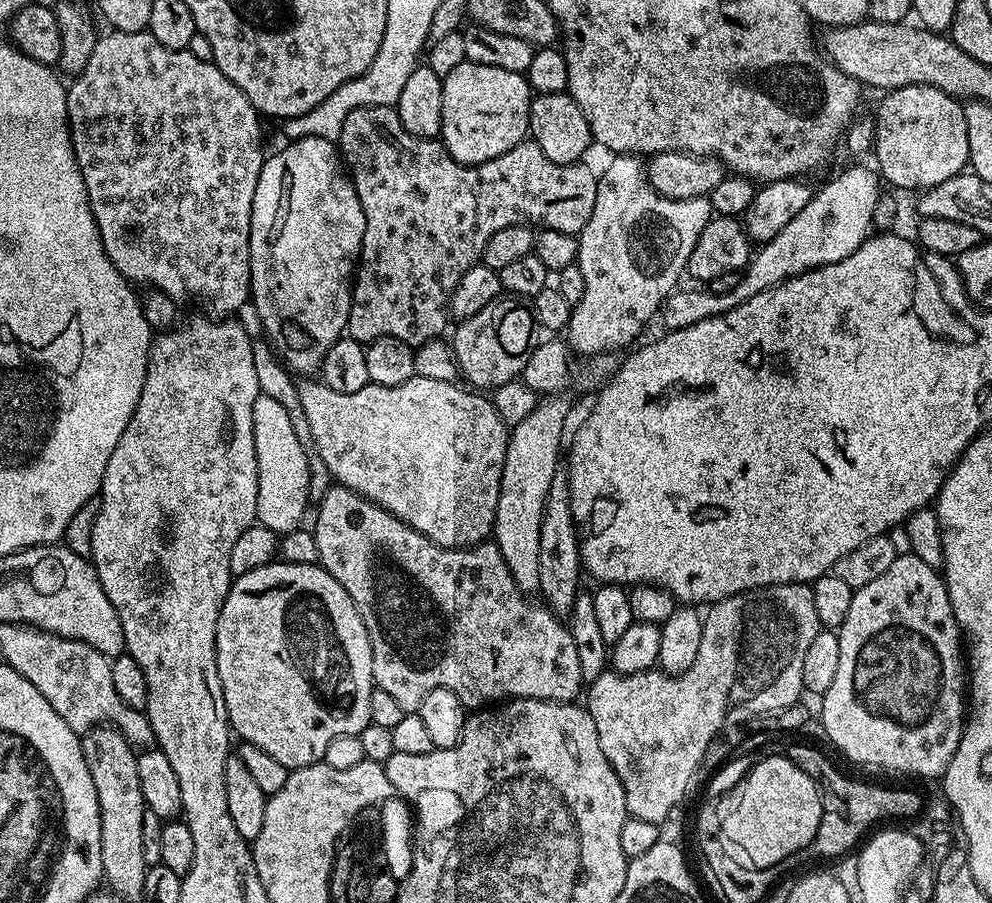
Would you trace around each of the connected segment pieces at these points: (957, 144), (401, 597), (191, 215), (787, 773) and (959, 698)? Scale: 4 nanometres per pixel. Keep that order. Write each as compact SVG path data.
M902 86L891 89L874 115L876 138L874 153L880 163L878 172L885 181L896 188L930 189L948 178L953 178L969 167L968 162L968 127L961 101L954 96L947 96L934 86Z
M332 486L332 489L321 498L320 509L316 512L316 525L311 531L318 542L320 567L325 568L343 586L346 594L350 594L366 626L366 634L370 638L370 650L372 651L372 678L375 687L386 690L386 694L392 695L398 701L398 706L402 706L405 714L419 712L422 698L426 698L430 690L439 688L454 690L454 694L458 694L458 698L468 710L480 710L493 702L510 700L556 700L559 704L567 704L575 701L579 692L581 695L586 682L582 678L582 665L578 662L578 650L574 647L572 631L551 608L540 602L531 604L528 601L531 599L521 592L519 586L514 582L495 542L474 544L471 548L443 548L430 542L430 538L418 534L418 530L406 526L406 522L394 518L394 514L382 510L382 506L370 502L365 496L359 496L352 489L343 486Z
M112 30L112 31L109 31L109 32L108 32L108 33L107 33L107 34L108 34L108 35L109 35L109 36L104 36L104 35L101 35L101 36L100 36L100 37L99 37L99 39L97 39L97 41L96 41L96 45L95 45L95 46L94 46L94 54L90 54L90 62L86 62L86 70L82 70L82 71L81 71L81 72L80 72L80 73L79 73L79 74L78 74L78 75L76 75L76 77L75 77L75 78L74 78L74 79L73 79L73 80L72 80L72 81L71 81L71 83L72 83L72 84L71 84L71 83L69 83L69 84L68 84L68 85L67 85L67 90L68 90L68 129L69 129L69 130L70 130L70 134L71 134L71 135L72 135L72 149L73 149L73 150L74 150L74 158L75 158L75 159L76 159L76 161L77 161L77 162L78 162L78 170L82 170L82 182L86 182L86 194L87 194L87 195L88 195L88 201L89 201L89 202L90 202L90 210L91 210L91 211L92 211L92 213L93 213L93 214L94 214L94 222L95 222L95 223L96 223L96 225L97 225L97 226L98 226L98 234L99 234L99 235L100 235L100 237L101 237L101 238L102 238L102 246L103 246L103 247L104 247L104 249L105 249L105 250L106 250L106 254L107 254L107 255L108 255L108 257L109 257L109 258L110 258L110 262L114 262L114 266L115 266L115 267L116 267L116 269L118 269L118 271L120 271L120 273L122 273L122 275L124 275L124 276L125 276L125 278L126 278L126 279L127 279L127 280L128 280L128 281L130 281L130 282L131 282L131 283L132 283L132 284L133 284L133 285L136 285L136 286L141 286L141 285L140 285L140 284L148 284L148 285L144 285L144 286L151 286L151 287L152 287L152 288L153 288L153 289L155 289L155 291L157 291L157 292L164 292L164 293L165 293L165 294L166 294L166 295L167 295L167 296L170 296L170 297L172 297L172 299L173 299L173 300L175 300L175 301L177 301L177 302L183 302L183 300L184 300L184 299L186 299L186 298L187 298L187 296L189 296L189 298L190 298L190 299L192 299L192 300L201 300L201 302L202 302L202 303L204 303L204 304L208 304L208 308L209 308L209 310L208 310L208 309L207 309L207 311L208 311L208 312L209 312L209 313L212 313L212 314L215 314L215 315L216 315L216 316L217 316L217 317L220 317L220 318L224 318L224 317L227 317L227 316L228 316L228 315L229 315L229 314L236 314L236 311L238 311L238 310L239 310L239 308L240 308L240 307L242 307L242 306L243 306L243 304L244 304L244 303L245 303L245 304L246 304L246 305L247 305L247 304L248 304L248 303L249 303L249 300L250 300L250 289L251 289L251 287L252 287L252 275L251 275L251 274L250 274L250 218L251 218L251 217L252 217L252 207L253 207L253 206L254 206L254 190L258 190L258 174L259 174L259 173L260 173L260 171L261 171L261 170L262 170L262 166L263 166L263 165L264 165L264 162L265 162L265 159L266 159L266 152L263 152L263 150L262 150L262 149L260 149L260 123L262 123L262 117L261 117L261 115L260 115L260 113L259 113L259 112L257 112L257 110L256 110L256 107L255 107L255 106L254 106L254 105L253 105L253 104L252 104L252 103L250 103L250 101L248 101L248 99L247 99L247 98L246 98L246 94L242 94L242 90L238 90L238 86L234 86L234 82L230 82L230 78L226 78L226 74L222 74L222 70L218 70L218 69L217 69L217 68L216 68L216 65L215 65L215 64L213 64L213 63L212 63L212 62L202 62L202 58L194 58L194 54L190 54L190 53L189 53L189 52L188 52L188 51L187 51L187 50L170 50L170 49L169 49L169 48L167 48L167 47L166 47L166 46L162 46L162 42L158 42L158 38L154 38L154 37L153 37L153 36L152 36L152 35L151 35L151 34L149 34L149 33L148 33L148 31L146 31L146 30L145 30L145 31L142 31L142 32L117 32L117 31L115 31L115 30Z
M785 755L759 759L747 776L719 797L718 823L726 850L742 866L769 868L811 845L824 805L816 783Z
M913 554L906 556L896 556L894 562L885 570L878 578L874 578L874 582L866 582L866 586L855 589L850 602L850 611L846 613L846 622L842 622L842 626L838 630L840 641L838 642L838 670L834 673L834 683L830 685L830 690L826 690L822 694L824 700L820 704L820 720L824 723L824 732L828 735L828 740L845 756L848 760L853 760L856 764L873 764L876 768L889 768L892 772L909 772L912 776L936 776L943 777L944 772L950 766L950 758L954 758L954 750L958 750L958 742L964 737L964 726L966 723L966 660L962 655L962 633L958 622L954 618L954 610L950 606L950 594L948 593L948 585L944 583L943 575L937 569L926 566L926 562L922 562L922 558L918 558Z

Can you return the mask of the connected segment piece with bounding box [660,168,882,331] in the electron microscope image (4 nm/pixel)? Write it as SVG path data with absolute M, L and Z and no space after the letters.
M848 168L845 172L838 173L833 180L828 181L821 188L817 187L812 193L810 202L806 202L803 210L794 218L790 218L788 225L779 234L774 234L774 238L765 242L748 261L747 268L743 269L740 284L734 286L734 290L727 291L722 295L708 288L705 290L683 290L682 288L673 292L661 305L660 319L662 318L663 327L667 331L684 329L686 326L692 326L694 322L705 321L706 318L728 313L730 310L742 306L742 302L754 298L754 294L762 294L766 290L776 288L782 282L800 276L803 272L837 264L842 262L842 258L850 258L850 254L854 254L854 250L858 250L862 246L862 242L868 239L874 228L872 219L882 195L882 189L880 189L882 180L873 169L872 172L868 168Z

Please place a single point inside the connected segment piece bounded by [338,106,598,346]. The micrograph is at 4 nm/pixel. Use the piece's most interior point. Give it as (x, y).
(428, 217)

